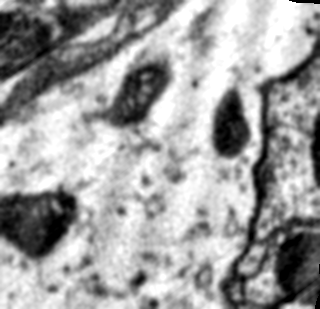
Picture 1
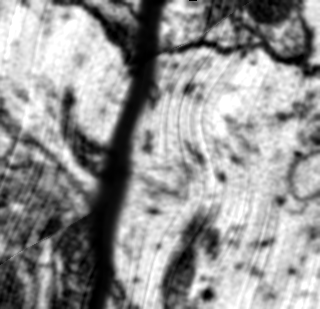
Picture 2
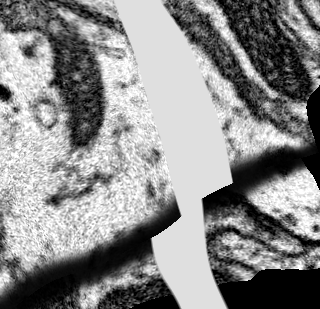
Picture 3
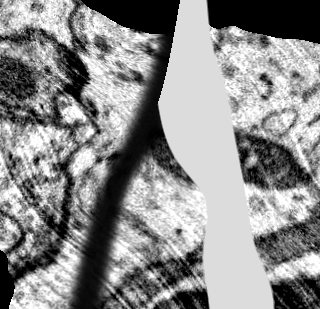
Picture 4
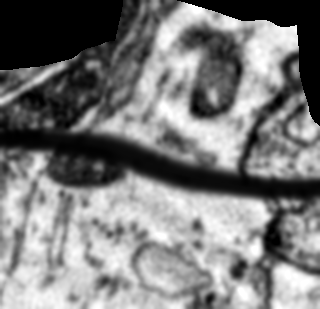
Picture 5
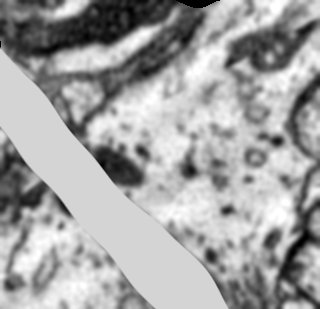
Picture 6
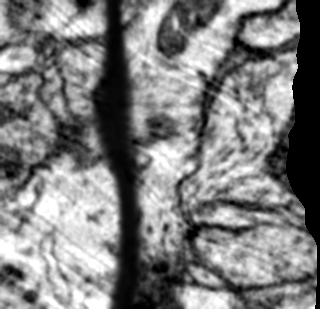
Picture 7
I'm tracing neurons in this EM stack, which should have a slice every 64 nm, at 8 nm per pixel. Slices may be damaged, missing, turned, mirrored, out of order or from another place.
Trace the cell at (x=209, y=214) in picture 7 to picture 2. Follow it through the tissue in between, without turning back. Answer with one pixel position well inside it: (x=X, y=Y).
(x=245, y=36)

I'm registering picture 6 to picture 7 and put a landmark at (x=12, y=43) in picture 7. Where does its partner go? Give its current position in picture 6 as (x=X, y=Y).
(x=24, y=64)

